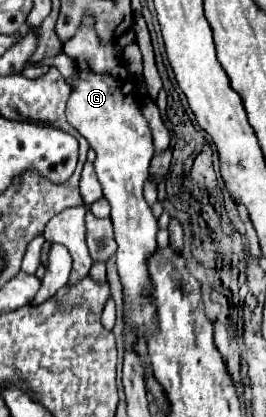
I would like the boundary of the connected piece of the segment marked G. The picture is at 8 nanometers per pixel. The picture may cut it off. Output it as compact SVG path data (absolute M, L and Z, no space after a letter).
M83 16L79 30L73 38L63 44L63 52L75 62L77 74L67 82L71 86L71 98L67 102L67 122L77 128L77 132L95 150L95 172L103 186L103 196L111 204L111 222L117 240L117 268L123 282L123 292L129 302L131 322L139 328L139 342L135 350L141 358L147 358L145 328L155 324L153 298L145 296L149 292L147 258L157 248L157 218L151 214L143 198L143 184L149 178L149 162L153 158L153 138L149 124L135 100L133 80L129 80L129 70L121 60L121 46L117 42L103 42L93 28L93 18Z

